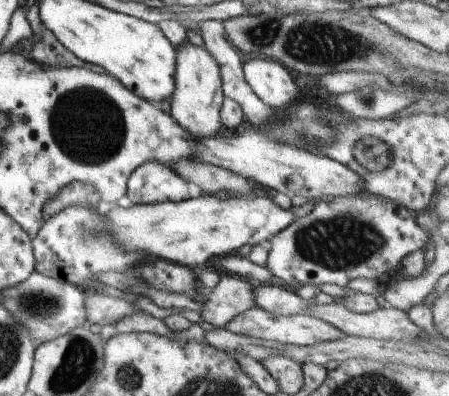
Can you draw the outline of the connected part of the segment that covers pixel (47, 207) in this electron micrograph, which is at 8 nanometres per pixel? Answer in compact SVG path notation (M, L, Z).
M71 182L69 185L64 185L53 197L44 201L40 211L42 221L72 206L95 208L99 201L100 196L93 184Z

